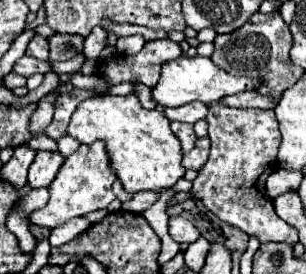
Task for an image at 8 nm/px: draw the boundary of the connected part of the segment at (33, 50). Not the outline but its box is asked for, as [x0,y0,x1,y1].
[26,35,48,61]

